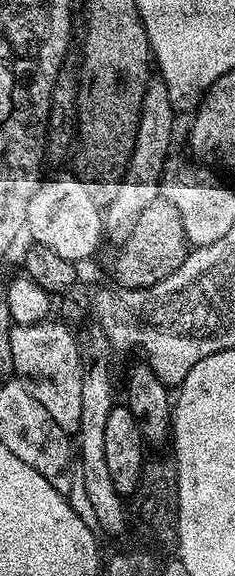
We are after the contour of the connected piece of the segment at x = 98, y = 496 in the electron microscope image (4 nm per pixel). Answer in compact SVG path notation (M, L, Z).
M101 359L83 370L81 385L81 423L77 434L77 457L81 459L81 479L83 481L82 496L92 504L96 528L109 535L121 534L127 525L127 513L122 503L122 496L117 493L110 478L109 467L105 458L105 428L109 419L109 411L115 404L113 398L113 379L108 365Z

